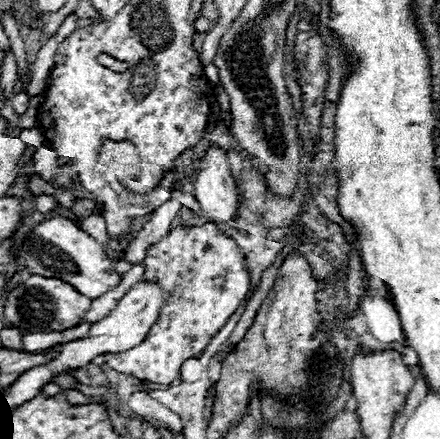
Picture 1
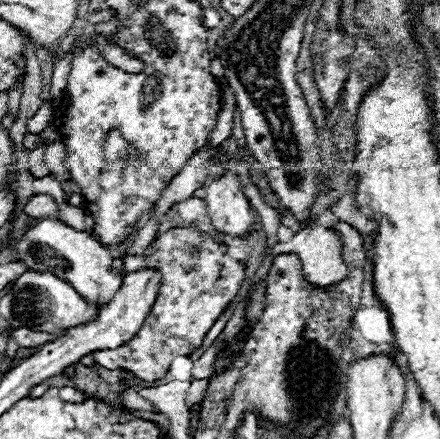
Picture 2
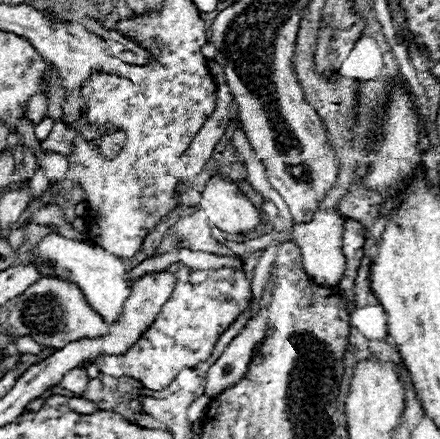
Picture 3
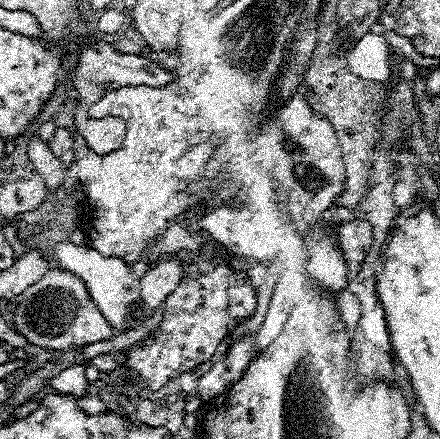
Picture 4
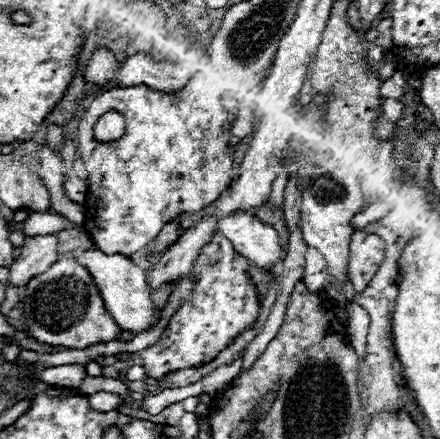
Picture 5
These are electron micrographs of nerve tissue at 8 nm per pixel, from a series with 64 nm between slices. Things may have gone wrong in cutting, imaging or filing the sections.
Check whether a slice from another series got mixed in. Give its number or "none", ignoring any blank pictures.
none

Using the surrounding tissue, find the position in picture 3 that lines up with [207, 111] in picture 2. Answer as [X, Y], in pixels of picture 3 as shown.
[202, 102]

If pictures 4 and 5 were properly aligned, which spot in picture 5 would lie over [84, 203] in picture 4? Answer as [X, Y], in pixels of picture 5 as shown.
[85, 198]

